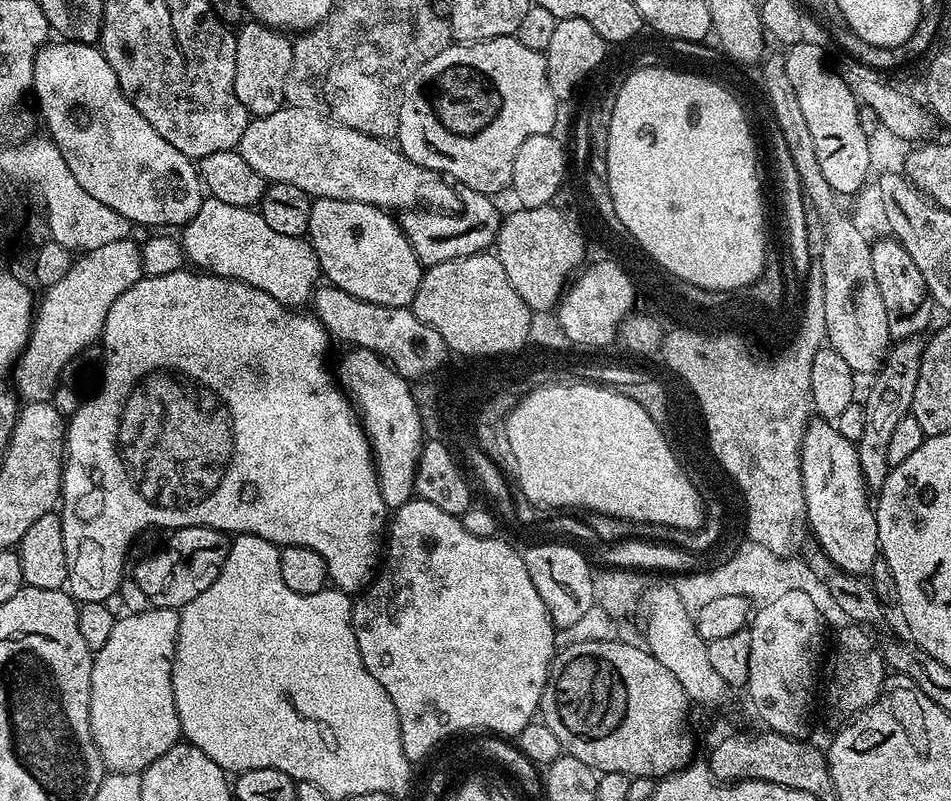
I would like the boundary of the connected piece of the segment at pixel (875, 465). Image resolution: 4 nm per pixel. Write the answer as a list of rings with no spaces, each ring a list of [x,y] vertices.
[[[919,339],[895,341],[889,347],[884,363],[880,365],[880,371],[875,373],[873,380],[876,381],[873,382],[868,397],[863,397],[866,427],[864,427],[862,438],[856,444],[856,453],[864,475],[864,483],[869,489],[879,490],[888,477],[890,465],[886,458],[886,446],[890,444],[890,437],[894,434],[898,422],[912,411],[914,382],[918,380],[918,366],[923,352],[924,344]]]

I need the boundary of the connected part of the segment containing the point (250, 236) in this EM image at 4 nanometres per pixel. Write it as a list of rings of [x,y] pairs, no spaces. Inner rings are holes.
[[[209,196],[201,201],[194,218],[188,224],[183,225],[180,241],[185,257],[191,263],[193,261],[197,265],[194,265],[197,269],[211,275],[240,280],[244,284],[252,285],[288,307],[300,308],[307,305],[322,274],[313,246],[305,237],[280,234],[267,225],[259,211],[227,205],[226,202]]]

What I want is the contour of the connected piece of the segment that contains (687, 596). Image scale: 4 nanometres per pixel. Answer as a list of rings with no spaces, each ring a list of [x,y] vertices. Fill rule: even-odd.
[[[745,539],[742,542],[732,556],[718,566],[710,570],[677,573],[673,577],[673,588],[677,591],[678,598],[681,598],[682,606],[686,607],[687,612],[693,618],[698,609],[711,603],[711,599],[719,599],[725,595],[741,595],[753,602],[765,604],[780,597],[783,593],[789,593],[790,590],[798,590],[799,593],[811,596],[825,625],[834,626],[835,631],[851,625],[849,615],[844,613],[842,606],[829,596],[828,587],[818,578],[805,559],[798,560],[796,556],[778,556],[753,540]]]

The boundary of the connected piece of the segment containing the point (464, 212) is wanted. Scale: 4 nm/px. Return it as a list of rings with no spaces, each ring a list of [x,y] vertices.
[[[461,187],[459,194],[458,212],[408,210],[399,217],[400,229],[406,234],[421,265],[431,266],[450,258],[466,258],[470,254],[487,252],[495,245],[502,212],[492,205],[493,197],[487,192],[475,192],[466,187]]]

